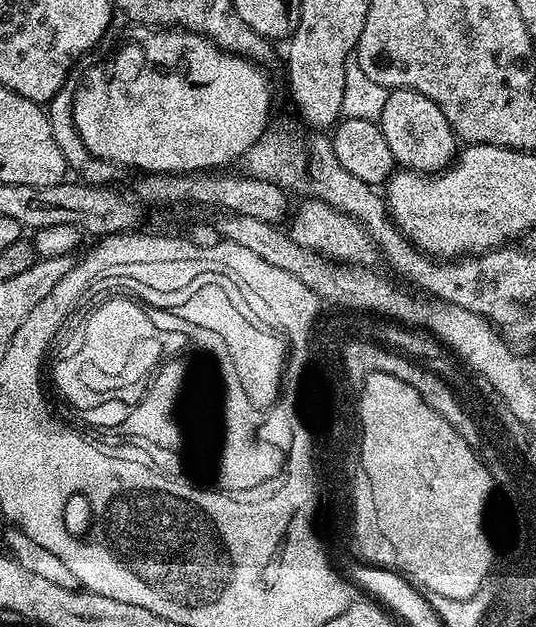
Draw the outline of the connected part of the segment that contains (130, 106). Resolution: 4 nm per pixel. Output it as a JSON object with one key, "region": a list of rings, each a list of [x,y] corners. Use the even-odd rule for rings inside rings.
{"region":[[[137,27],[132,30],[133,41],[129,41],[110,61],[93,65],[85,78],[73,89],[73,122],[79,131],[79,139],[99,159],[114,161],[126,170],[137,169],[141,173],[200,173],[217,171],[229,167],[233,160],[244,158],[251,146],[270,128],[269,121],[269,77],[258,62],[238,57],[236,53],[224,53],[216,43],[200,33],[191,33],[180,27]]]}

